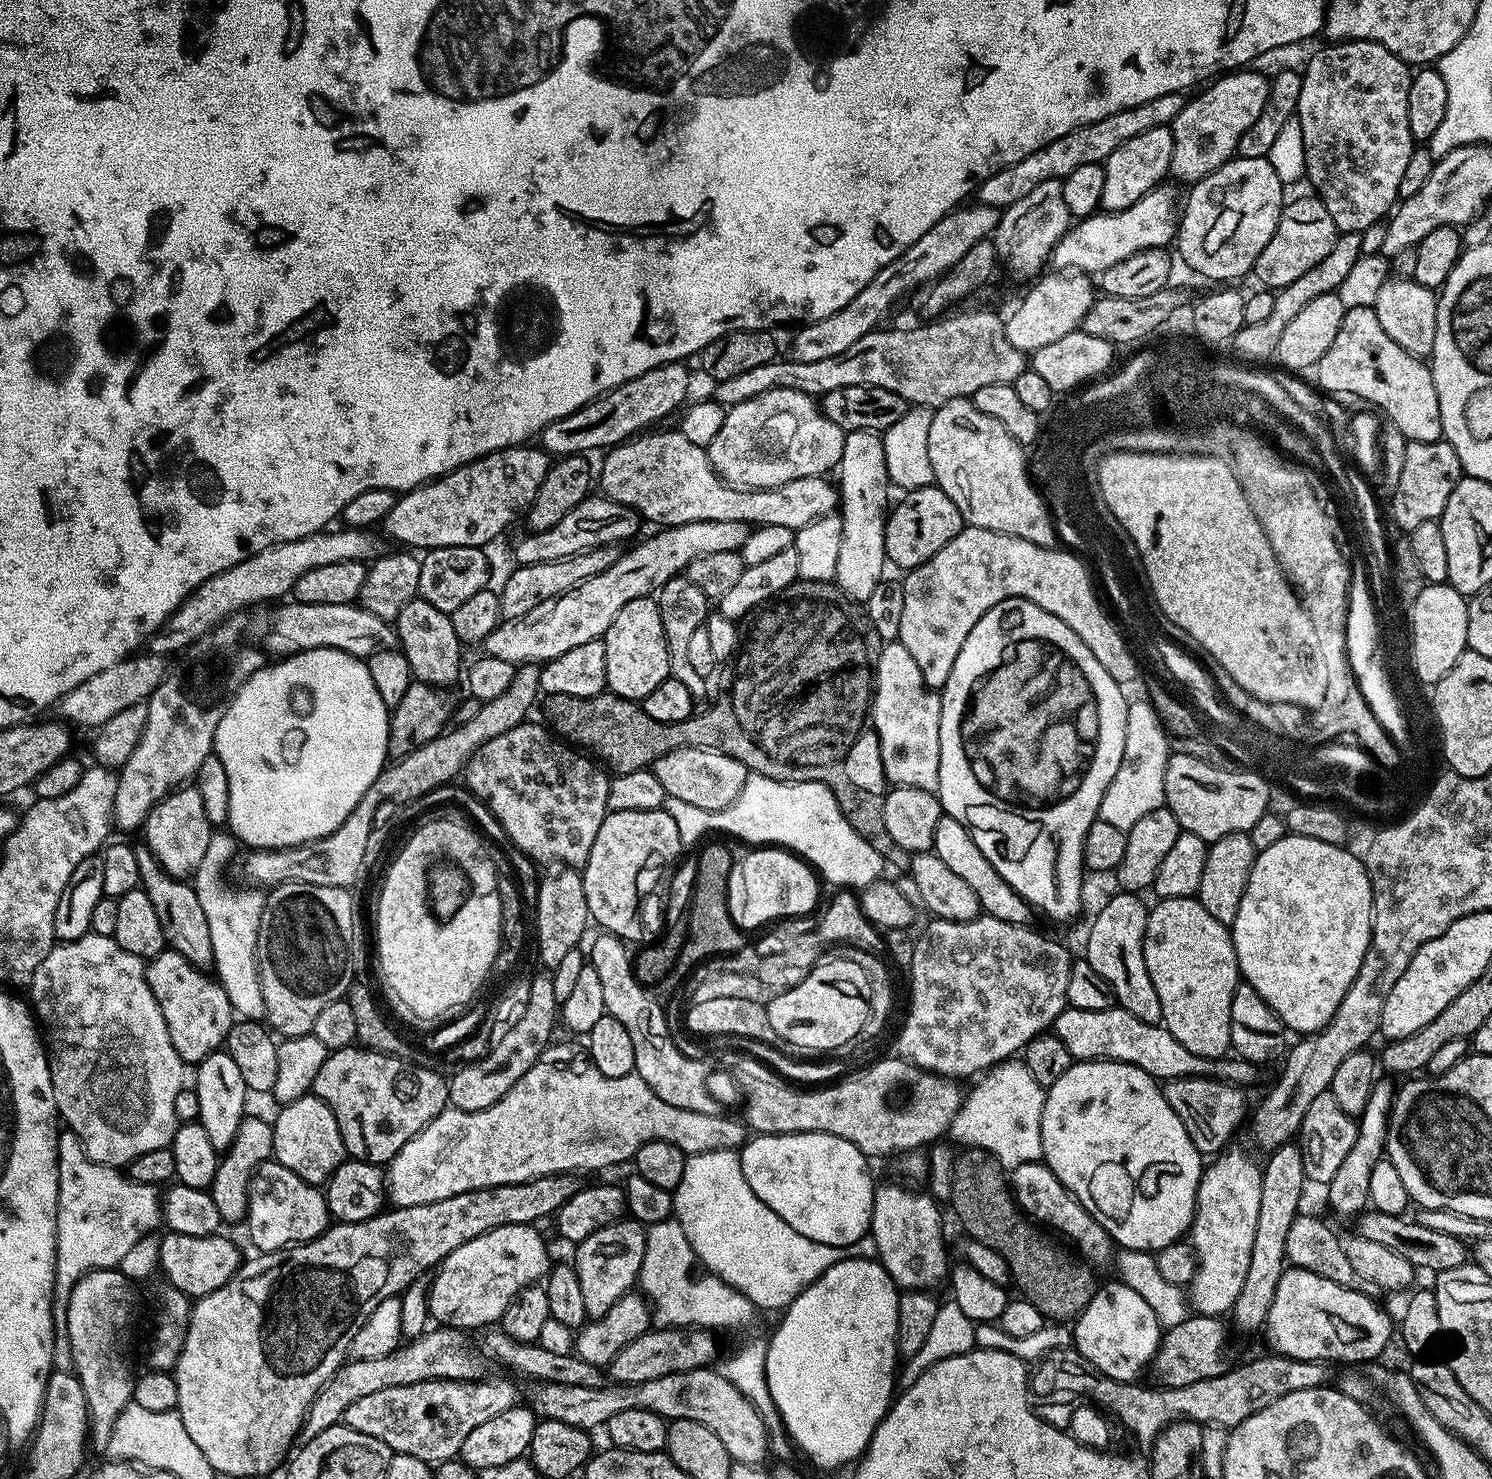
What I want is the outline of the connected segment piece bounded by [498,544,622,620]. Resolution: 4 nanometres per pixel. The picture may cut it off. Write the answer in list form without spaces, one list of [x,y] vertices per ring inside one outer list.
[[[603,544],[600,548],[591,548],[573,556],[567,556],[554,562],[538,562],[537,564],[521,564],[513,567],[504,589],[499,589],[500,615],[504,620],[516,620],[526,615],[538,602],[552,600],[561,596],[566,590],[581,584],[586,578],[594,578],[594,574],[602,574],[602,570],[610,570],[614,562],[622,555],[621,549],[615,544]]]

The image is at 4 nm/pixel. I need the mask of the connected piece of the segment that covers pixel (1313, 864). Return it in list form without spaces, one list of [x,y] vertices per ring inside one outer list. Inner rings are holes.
[[[1285,834],[1280,841],[1272,846],[1257,852],[1256,861],[1252,863],[1250,878],[1246,882],[1246,890],[1242,894],[1242,902],[1238,906],[1238,918],[1230,926],[1236,961],[1240,967],[1243,983],[1254,986],[1262,998],[1276,1011],[1280,1021],[1284,1023],[1285,1029],[1292,1028],[1296,1034],[1311,1034],[1321,1032],[1334,1018],[1342,998],[1346,998],[1346,990],[1354,982],[1358,974],[1358,966],[1362,966],[1362,958],[1370,950],[1372,943],[1372,883],[1368,877],[1368,871],[1364,868],[1364,861],[1359,855],[1347,852],[1347,847],[1330,842],[1318,842],[1318,838],[1302,838]]]

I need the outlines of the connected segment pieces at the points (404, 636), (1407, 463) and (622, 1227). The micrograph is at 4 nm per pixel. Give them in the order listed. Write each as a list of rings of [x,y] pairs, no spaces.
[[[421,598],[411,600],[406,606],[402,606],[402,614],[398,614],[394,622],[394,636],[398,641],[399,651],[404,653],[413,677],[419,683],[441,686],[440,684],[454,683],[459,676],[461,679],[462,645],[458,634],[454,634],[454,622],[451,615],[435,609],[430,602]]]
[[[1441,438],[1434,442],[1418,442],[1413,440],[1405,443],[1402,470],[1395,473],[1396,489],[1392,492],[1392,520],[1400,530],[1410,530],[1414,526],[1422,526],[1422,522],[1439,520],[1446,510],[1446,502],[1450,502],[1450,494],[1454,494],[1454,486],[1462,479],[1460,459],[1448,441]]]
[[[621,1218],[610,1226],[602,1226],[602,1230],[594,1230],[590,1238],[579,1241],[575,1248],[574,1267],[578,1286],[582,1286],[582,1298],[586,1298],[586,1310],[589,1317],[599,1318],[629,1295],[637,1283],[646,1250],[645,1225],[631,1218]]]

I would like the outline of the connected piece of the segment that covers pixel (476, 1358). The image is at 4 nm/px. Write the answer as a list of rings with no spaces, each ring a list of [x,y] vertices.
[[[433,1327],[433,1332],[424,1332],[417,1340],[401,1343],[396,1351],[382,1358],[365,1360],[349,1359],[340,1365],[340,1369],[326,1381],[324,1389],[308,1405],[308,1414],[304,1417],[302,1432],[305,1437],[322,1434],[332,1424],[341,1423],[343,1414],[358,1398],[366,1394],[378,1394],[390,1386],[406,1386],[423,1380],[479,1380],[485,1361],[481,1353],[468,1348],[468,1340],[458,1328]]]

